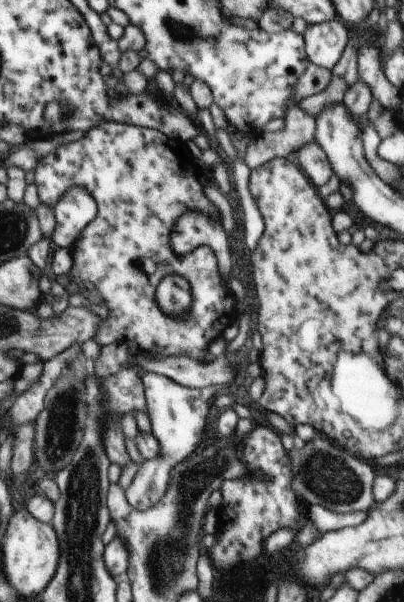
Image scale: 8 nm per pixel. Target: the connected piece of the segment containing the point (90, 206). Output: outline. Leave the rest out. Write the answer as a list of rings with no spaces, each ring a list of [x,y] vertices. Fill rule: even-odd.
[[[75,187],[56,208],[58,223],[53,241],[60,248],[73,249],[83,230],[99,217],[99,203],[91,189]]]

